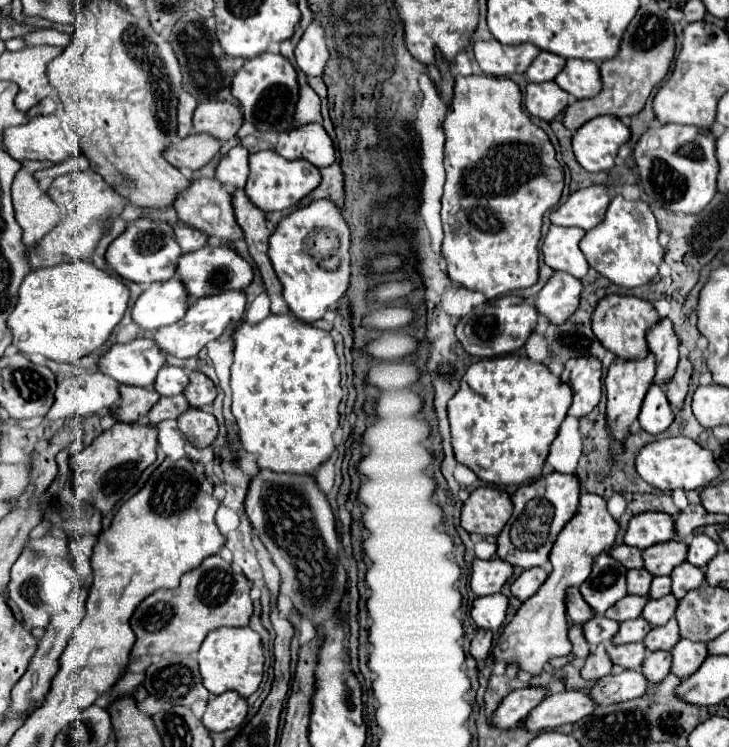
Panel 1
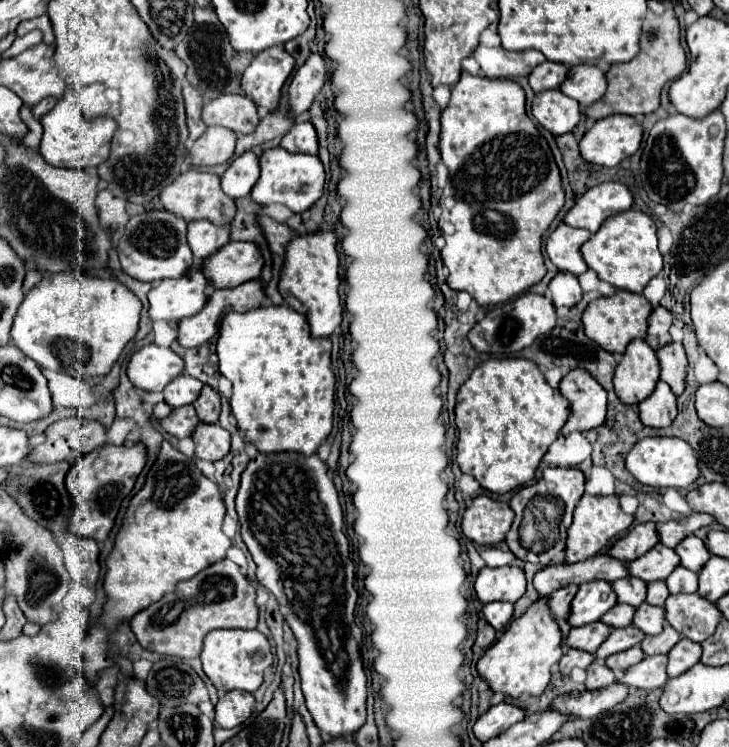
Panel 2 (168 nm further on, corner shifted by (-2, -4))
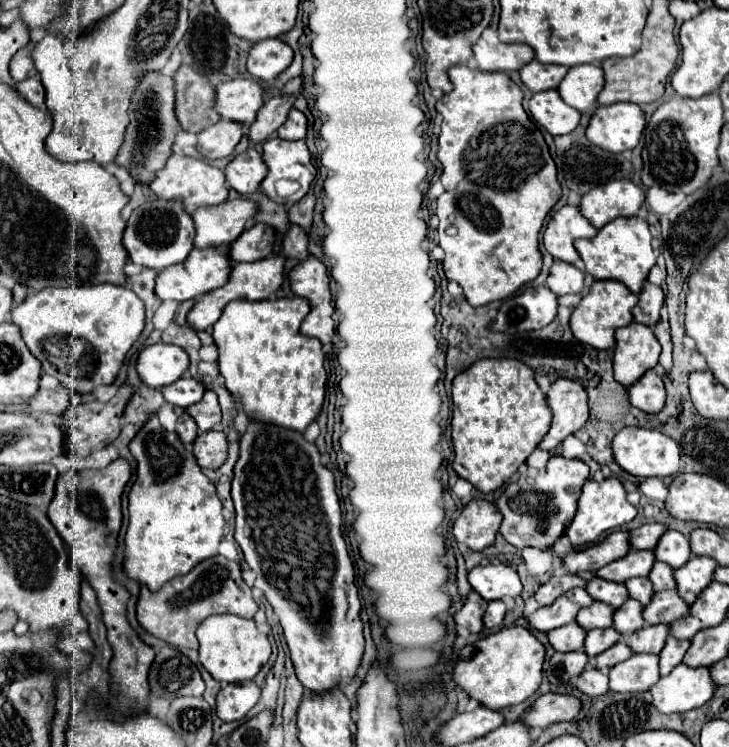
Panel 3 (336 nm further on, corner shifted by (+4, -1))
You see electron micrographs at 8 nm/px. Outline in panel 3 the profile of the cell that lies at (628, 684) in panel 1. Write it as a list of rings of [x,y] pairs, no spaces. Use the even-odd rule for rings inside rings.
[[[546,693],[536,699],[536,703],[532,705],[524,723],[532,729],[536,729],[536,727],[544,729],[552,723],[572,721],[580,713],[580,709],[582,709],[582,701],[572,695]]]

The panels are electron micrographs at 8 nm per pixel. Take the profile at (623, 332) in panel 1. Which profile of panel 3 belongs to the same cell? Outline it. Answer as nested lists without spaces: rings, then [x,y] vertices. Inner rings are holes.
[[[594,281],[590,293],[582,297],[580,305],[570,317],[572,333],[578,341],[592,345],[594,349],[614,349],[614,331],[632,323],[632,307],[638,303],[638,295],[628,291],[620,281]]]

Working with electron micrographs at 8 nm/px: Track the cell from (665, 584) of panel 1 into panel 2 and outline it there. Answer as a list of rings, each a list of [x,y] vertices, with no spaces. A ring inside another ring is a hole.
[[[662,580],[648,584],[648,596],[646,596],[648,604],[652,604],[652,606],[664,606],[668,596],[670,596],[670,592],[668,592],[668,588],[666,588],[666,584]]]

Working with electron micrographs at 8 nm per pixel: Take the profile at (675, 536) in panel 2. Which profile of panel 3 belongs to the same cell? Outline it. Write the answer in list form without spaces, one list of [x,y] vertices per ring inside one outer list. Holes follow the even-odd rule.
[[[648,523],[634,531],[630,531],[630,545],[632,549],[654,549],[656,541],[668,531],[668,525],[662,523]]]

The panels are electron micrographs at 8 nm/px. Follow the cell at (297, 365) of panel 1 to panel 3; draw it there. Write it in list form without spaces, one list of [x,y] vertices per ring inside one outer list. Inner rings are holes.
[[[282,297],[274,301],[232,301],[224,307],[214,325],[214,343],[218,349],[218,369],[226,381],[226,389],[240,399],[240,405],[250,421],[264,421],[268,425],[288,427],[304,433],[306,427],[318,419],[324,403],[324,351],[322,343],[300,335],[300,325],[308,315],[310,305],[300,297]]]

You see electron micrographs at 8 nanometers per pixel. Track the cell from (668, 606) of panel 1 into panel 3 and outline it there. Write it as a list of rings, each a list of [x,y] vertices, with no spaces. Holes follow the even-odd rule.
[[[628,599],[628,603],[624,603],[622,607],[618,607],[614,611],[614,629],[620,631],[622,635],[628,635],[628,633],[644,627],[646,623],[644,623],[644,619],[640,619],[642,609],[644,609],[644,605],[636,603],[636,599]]]

